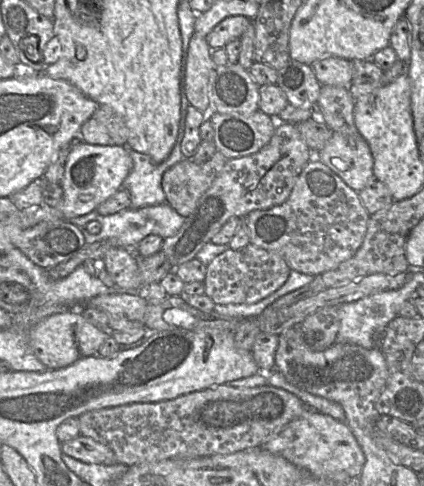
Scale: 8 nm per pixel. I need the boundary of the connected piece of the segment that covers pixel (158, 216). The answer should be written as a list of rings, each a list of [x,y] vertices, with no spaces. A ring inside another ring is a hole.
[[[163,203],[138,209],[128,208],[115,214],[106,216],[103,216],[94,210],[86,215],[74,217],[66,221],[80,228],[85,236],[85,241],[87,244],[107,241],[114,247],[123,247],[127,250],[132,250],[133,248],[136,248],[142,239],[149,235],[158,235],[163,239],[174,236],[182,227],[185,218],[181,216],[175,209],[173,209],[168,203]],[[90,221],[100,223],[101,231],[99,234],[93,235],[88,232],[86,225]]]

